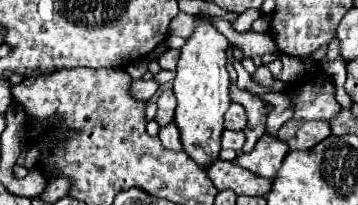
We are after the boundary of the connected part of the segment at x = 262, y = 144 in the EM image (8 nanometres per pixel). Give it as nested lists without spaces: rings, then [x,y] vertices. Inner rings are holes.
[[[264,135],[256,147],[246,153],[246,155],[238,155],[234,159],[234,163],[238,163],[240,167],[246,167],[248,171],[260,175],[260,177],[268,177],[268,179],[274,179],[284,157],[288,153],[288,145],[278,141],[276,137],[270,137],[270,135]]]

